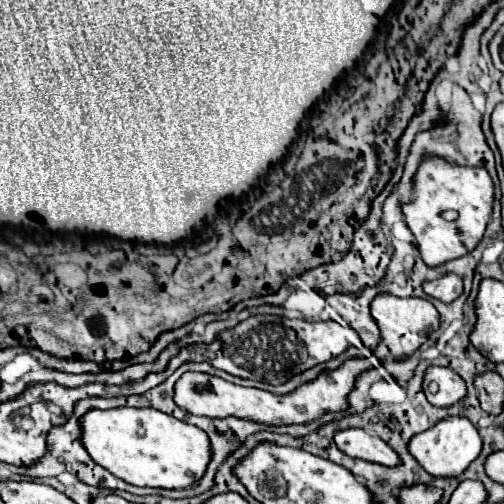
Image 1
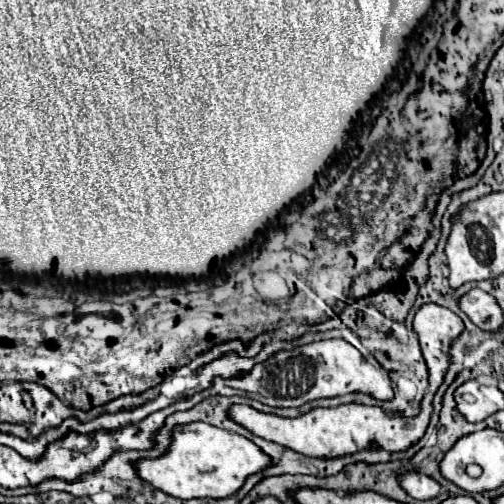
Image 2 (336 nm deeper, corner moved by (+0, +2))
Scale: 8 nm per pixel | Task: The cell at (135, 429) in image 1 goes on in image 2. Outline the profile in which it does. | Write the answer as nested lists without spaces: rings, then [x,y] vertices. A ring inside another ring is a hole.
[[[205,422],[177,424],[173,428],[173,440],[163,456],[139,458],[133,462],[141,480],[181,500],[227,498],[243,486],[249,474],[255,474],[269,464],[269,456],[263,454],[251,440]]]

